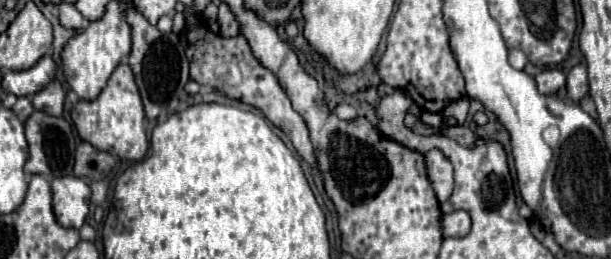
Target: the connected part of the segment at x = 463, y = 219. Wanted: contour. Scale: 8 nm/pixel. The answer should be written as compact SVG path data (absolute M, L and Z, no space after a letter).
M452 211L442 215L444 237L466 237L470 233L470 215L466 211Z

